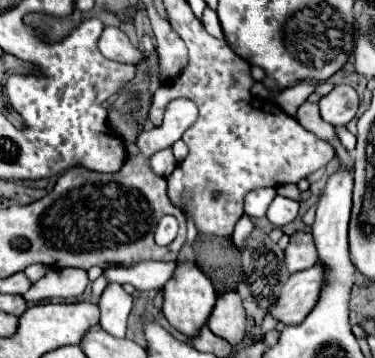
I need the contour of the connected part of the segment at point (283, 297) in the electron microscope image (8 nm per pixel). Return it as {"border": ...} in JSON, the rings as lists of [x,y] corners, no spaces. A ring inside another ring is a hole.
{"border":[[[319,261],[305,271],[293,273],[289,281],[283,285],[277,303],[269,309],[269,313],[287,325],[301,323],[305,315],[313,311],[315,301],[319,301],[323,283],[325,275]]]}

